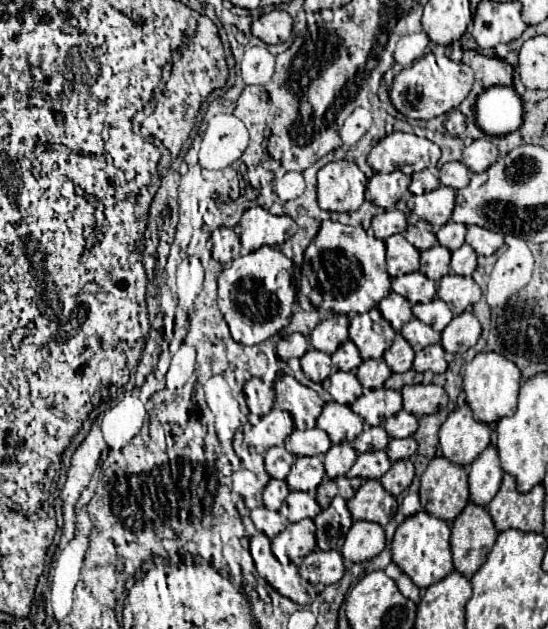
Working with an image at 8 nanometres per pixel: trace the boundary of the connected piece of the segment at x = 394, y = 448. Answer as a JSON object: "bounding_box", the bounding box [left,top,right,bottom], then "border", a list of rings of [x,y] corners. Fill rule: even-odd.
{"bounding_box":[386,436,418,462],"border":[[[410,436],[410,438],[402,438],[402,440],[390,440],[386,454],[392,462],[396,462],[402,458],[410,458],[416,450],[418,450],[418,442]]]}

